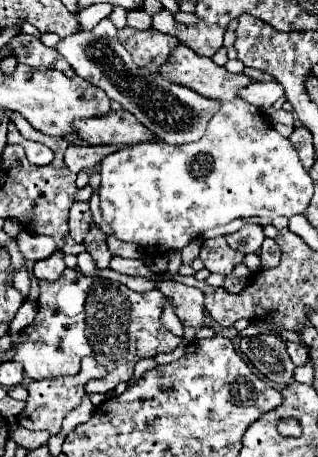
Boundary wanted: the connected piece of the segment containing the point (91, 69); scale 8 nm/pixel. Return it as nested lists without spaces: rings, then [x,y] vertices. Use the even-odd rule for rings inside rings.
[[[106,18],[96,28],[82,34],[62,38],[56,50],[74,68],[74,72],[94,86],[102,88],[110,100],[118,100],[128,112],[132,112],[150,132],[168,144],[188,144],[204,136],[208,120],[220,110],[220,102],[204,98],[198,92],[174,84],[160,72],[148,72],[132,62],[128,50],[118,42],[116,26]],[[168,108],[168,110],[166,110]]]

